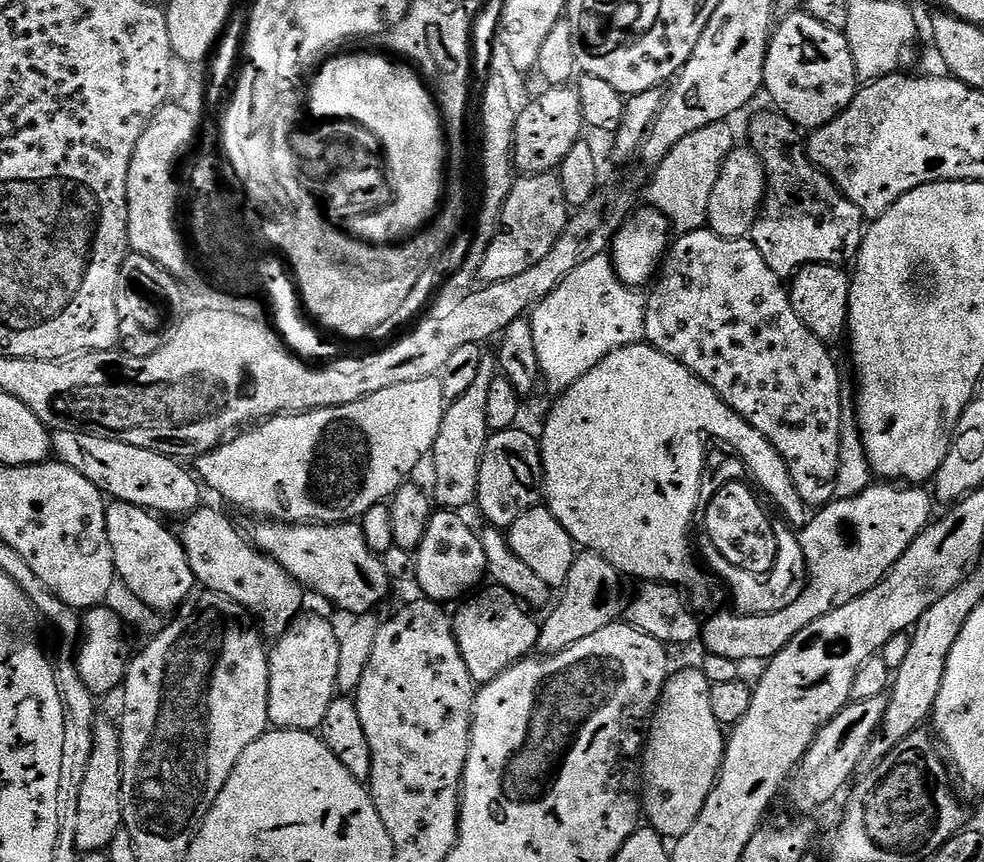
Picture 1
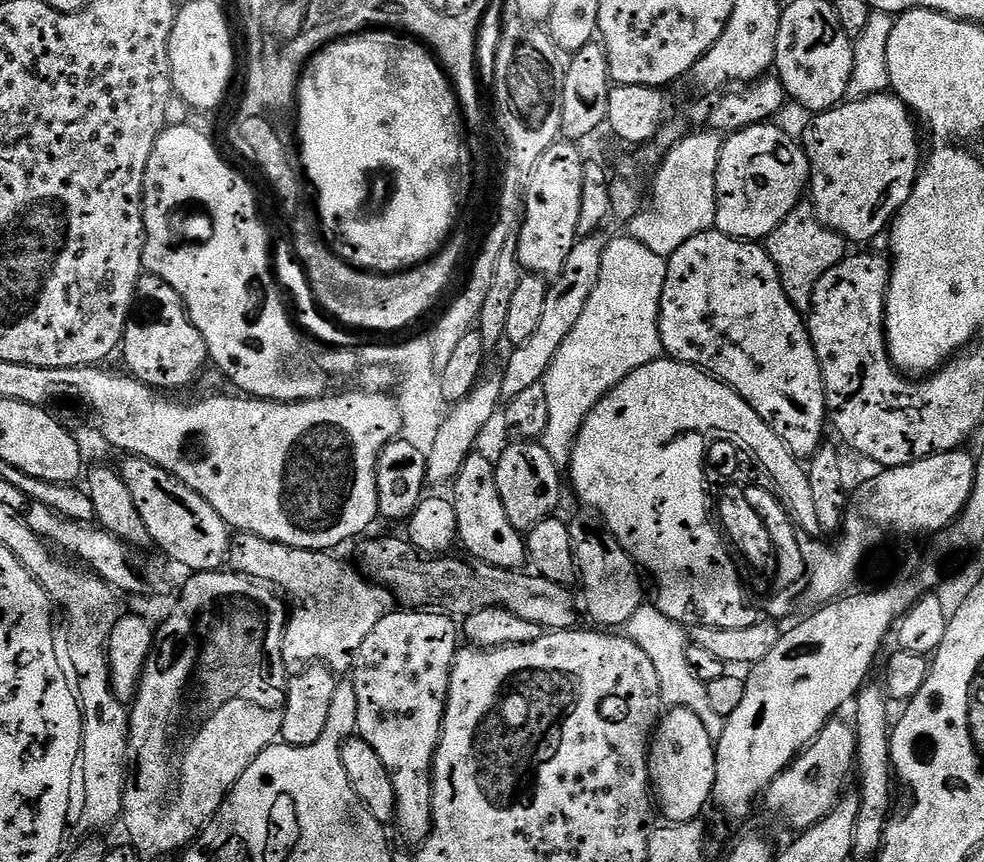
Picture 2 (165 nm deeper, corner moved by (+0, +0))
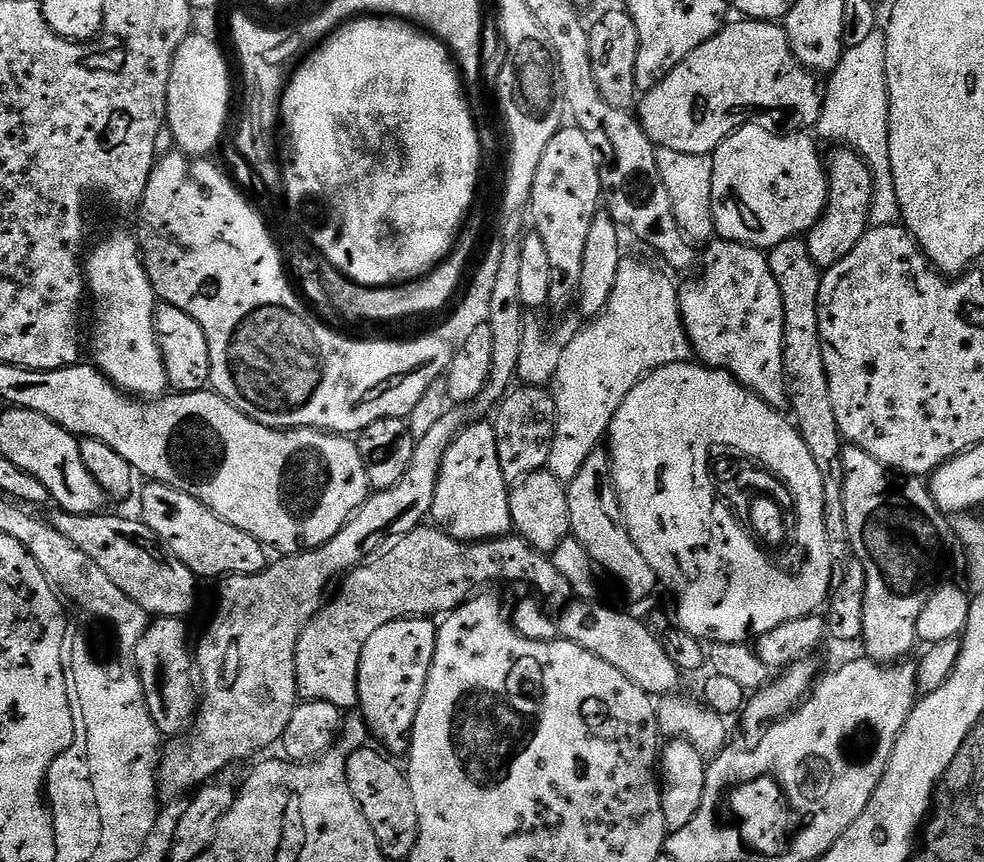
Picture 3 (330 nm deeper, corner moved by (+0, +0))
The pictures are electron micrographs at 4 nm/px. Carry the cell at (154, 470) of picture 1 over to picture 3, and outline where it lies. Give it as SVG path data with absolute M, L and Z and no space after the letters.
M148 482L143 486L145 487L144 513L142 513L144 523L150 526L150 530L154 530L158 539L164 541L164 547L175 554L198 578L204 578L204 576L220 576L219 578L227 578L231 575L249 576L268 567L270 556L267 556L269 553L266 551L265 545L259 544L246 530L238 530L238 526L230 526L230 522L218 518L218 514L214 514L212 509L206 507L198 498L165 484Z

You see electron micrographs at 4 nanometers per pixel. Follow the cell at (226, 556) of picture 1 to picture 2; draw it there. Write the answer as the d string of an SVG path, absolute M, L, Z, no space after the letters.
M241 532L231 537L227 563L231 571L253 576L279 590L290 601L290 619L282 642L282 662L289 674L302 672L314 664L322 664L337 674L351 673L362 642L394 608L394 597L388 589L369 580L353 565L352 569L331 551L295 548Z

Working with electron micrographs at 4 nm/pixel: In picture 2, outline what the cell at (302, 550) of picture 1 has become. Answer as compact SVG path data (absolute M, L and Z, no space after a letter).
M384 536L381 540L368 540L365 539L363 543L364 545L360 548L360 564L358 563L359 571L363 572L365 576L368 577L369 580L380 584L383 588L388 589L389 592L392 593L393 597L397 601L400 600L401 605L407 606L412 610L443 610L447 615L453 618L467 618L470 616L475 616L477 614L484 614L484 611L487 608L509 608L510 611L513 612L513 617L516 620L525 620L526 622L530 622L537 629L540 630L551 630L554 632L566 632L577 627L576 624L576 608L578 612L578 600L571 596L568 593L569 589L565 587L565 585L559 584L558 582L550 582L550 578L542 578L541 576L537 576L528 570L517 570L515 568L503 568L502 566L494 566L490 562L482 562L481 560L474 560L471 558L463 558L464 560L459 560L458 557L452 556L453 554L424 554L421 555L419 551L417 551L415 545L409 543L407 539L401 538L399 540L396 536Z

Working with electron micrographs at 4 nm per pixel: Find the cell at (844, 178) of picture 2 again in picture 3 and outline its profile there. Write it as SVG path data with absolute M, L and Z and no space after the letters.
M837 147L832 157L827 157L826 171L828 173L828 201L820 220L806 234L806 243L810 250L810 258L821 268L833 268L858 242L870 225L868 215L872 205L872 171L857 152L848 148Z

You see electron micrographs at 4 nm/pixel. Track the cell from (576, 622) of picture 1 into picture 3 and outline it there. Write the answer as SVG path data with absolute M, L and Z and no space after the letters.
M604 450L592 452L582 470L578 470L573 480L567 481L566 487L570 502L570 535L582 542L582 550L590 554L593 565L601 573L609 572L628 591L630 599L646 599L658 588L658 581L654 570L650 570L650 562L642 558L642 550L634 546L634 538L630 538L623 525L624 515L620 513L620 499L612 477L612 457Z

